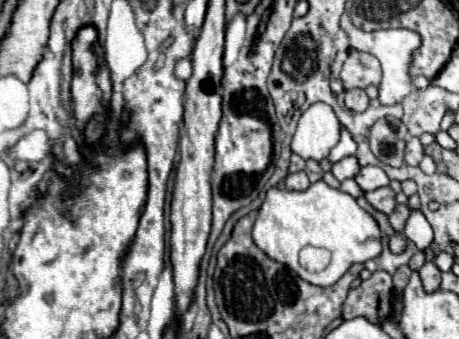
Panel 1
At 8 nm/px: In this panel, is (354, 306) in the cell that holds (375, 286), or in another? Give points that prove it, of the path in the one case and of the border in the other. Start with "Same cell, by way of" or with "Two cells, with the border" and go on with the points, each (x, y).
Same cell, by way of (356, 306)

